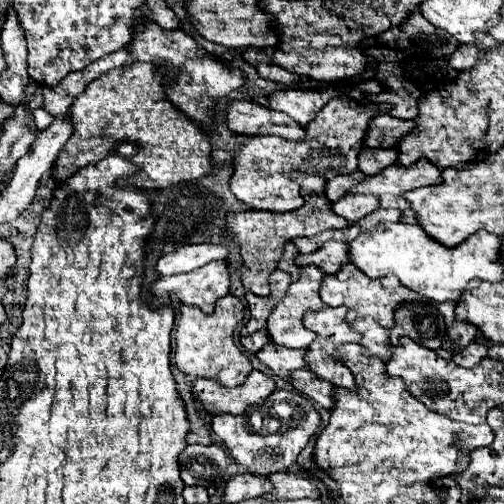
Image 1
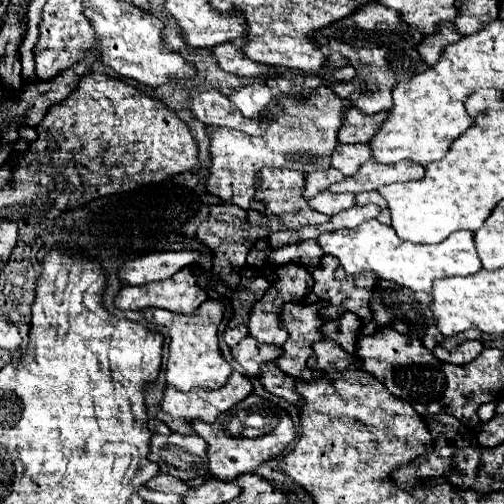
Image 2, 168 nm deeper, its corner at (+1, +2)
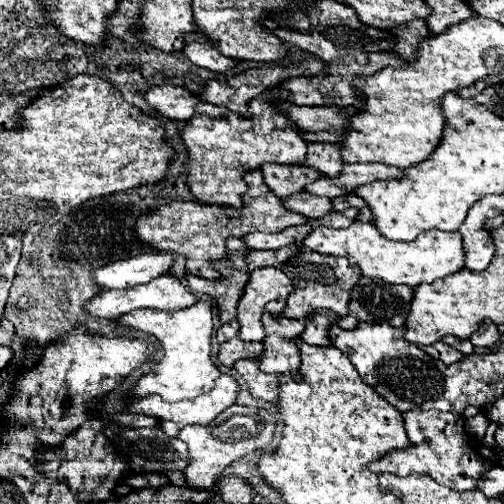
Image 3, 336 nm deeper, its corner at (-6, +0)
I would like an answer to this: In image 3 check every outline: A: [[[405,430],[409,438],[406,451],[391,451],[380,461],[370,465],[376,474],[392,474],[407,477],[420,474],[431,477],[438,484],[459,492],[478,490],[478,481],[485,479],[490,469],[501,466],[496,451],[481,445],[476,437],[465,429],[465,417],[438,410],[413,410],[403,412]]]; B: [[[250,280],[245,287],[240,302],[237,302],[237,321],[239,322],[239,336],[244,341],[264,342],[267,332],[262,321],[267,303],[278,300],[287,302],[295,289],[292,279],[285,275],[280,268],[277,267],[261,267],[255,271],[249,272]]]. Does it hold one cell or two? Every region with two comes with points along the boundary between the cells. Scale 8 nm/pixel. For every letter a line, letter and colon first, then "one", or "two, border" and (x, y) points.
A: one
B: one

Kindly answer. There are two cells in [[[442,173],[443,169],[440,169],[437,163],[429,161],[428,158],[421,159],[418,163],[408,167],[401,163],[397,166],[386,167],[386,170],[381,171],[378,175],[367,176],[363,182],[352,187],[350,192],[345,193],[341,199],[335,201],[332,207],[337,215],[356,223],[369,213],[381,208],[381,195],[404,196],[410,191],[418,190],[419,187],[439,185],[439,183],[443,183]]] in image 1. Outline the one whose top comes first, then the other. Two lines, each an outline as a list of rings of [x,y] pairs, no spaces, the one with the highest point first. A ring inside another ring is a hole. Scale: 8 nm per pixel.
[[[428,158],[406,167],[401,163],[397,166],[386,167],[378,175],[367,176],[365,180],[352,187],[351,194],[391,194],[404,196],[419,187],[439,185],[443,183],[443,169]]]
[[[345,193],[341,199],[332,204],[337,215],[356,223],[369,213],[381,208],[381,198],[372,194],[351,194]]]

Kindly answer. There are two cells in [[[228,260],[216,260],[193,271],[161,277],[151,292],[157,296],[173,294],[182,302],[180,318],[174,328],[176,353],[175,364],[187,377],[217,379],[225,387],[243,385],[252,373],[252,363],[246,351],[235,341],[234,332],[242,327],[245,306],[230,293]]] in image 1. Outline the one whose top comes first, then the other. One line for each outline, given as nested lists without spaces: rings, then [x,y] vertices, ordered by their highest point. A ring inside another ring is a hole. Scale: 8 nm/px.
[[[216,260],[187,273],[159,276],[151,292],[157,296],[176,295],[182,304],[212,314],[218,299],[230,294],[232,283],[228,270],[231,265],[228,260]]]
[[[232,293],[218,299],[216,308],[214,308],[212,314],[202,312],[199,307],[182,304],[180,308],[180,318],[176,321],[173,333],[176,337],[175,364],[187,377],[192,379],[217,379],[222,385],[225,385],[225,387],[243,385],[243,383],[246,382],[246,378],[253,370],[252,363],[250,363],[246,351],[241,348],[240,344],[238,344],[234,338],[236,329],[242,327],[241,325],[245,318],[245,308],[240,299]]]

